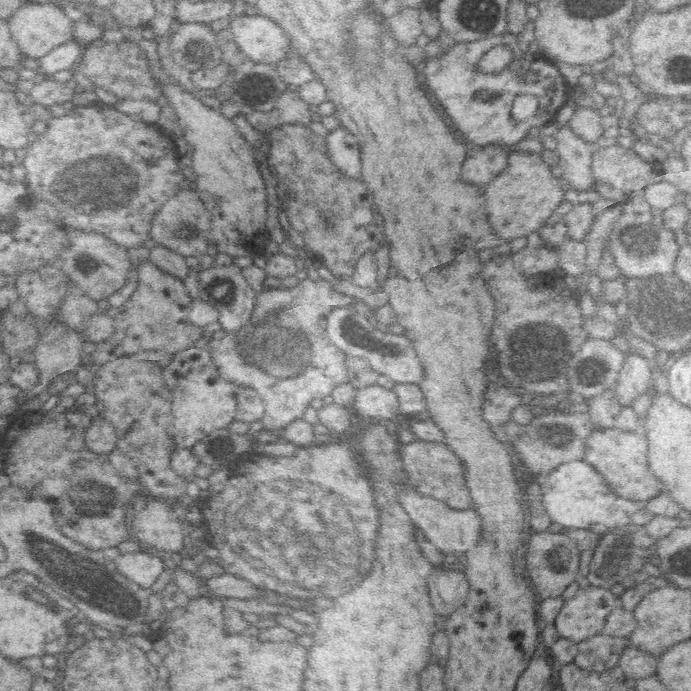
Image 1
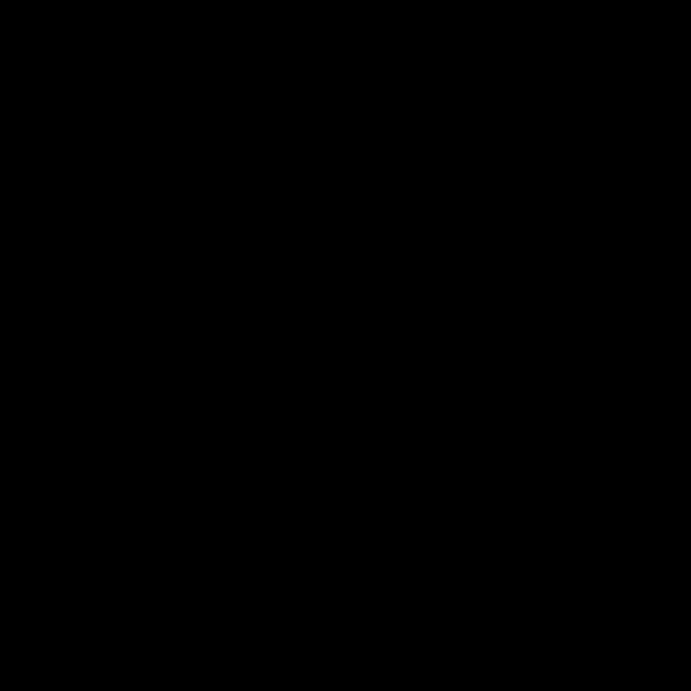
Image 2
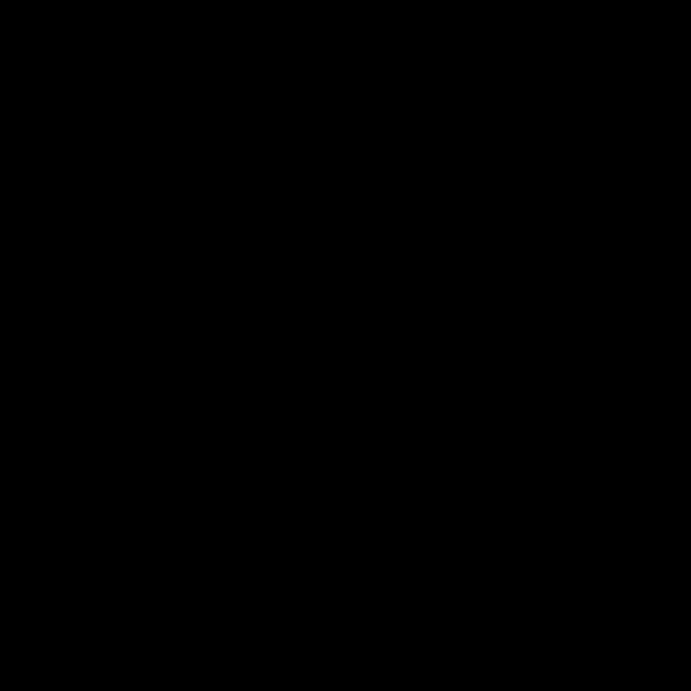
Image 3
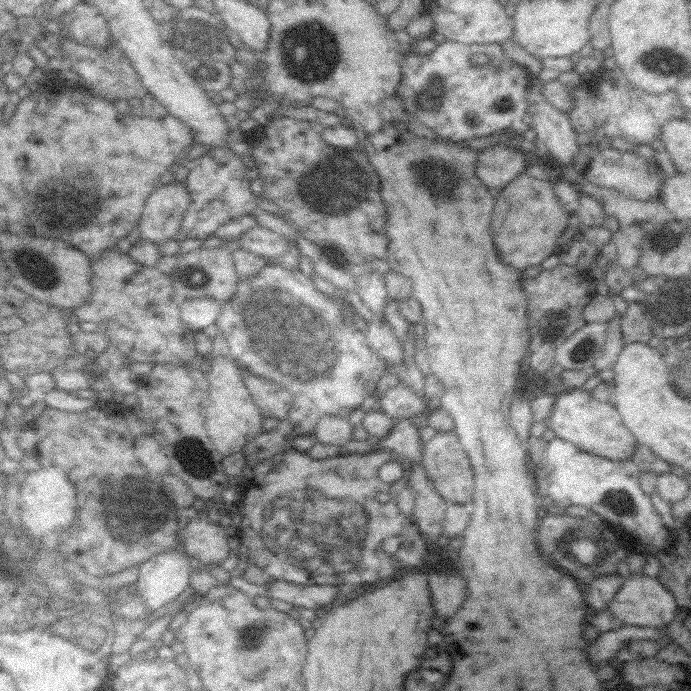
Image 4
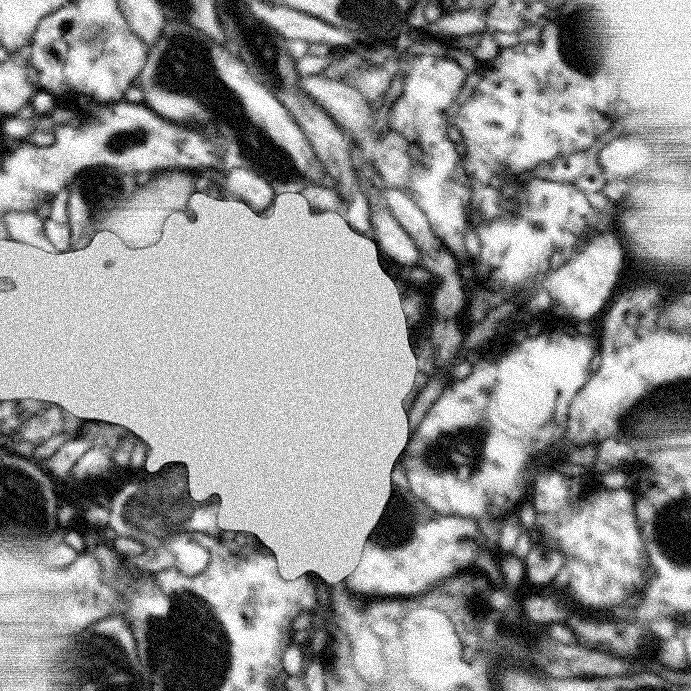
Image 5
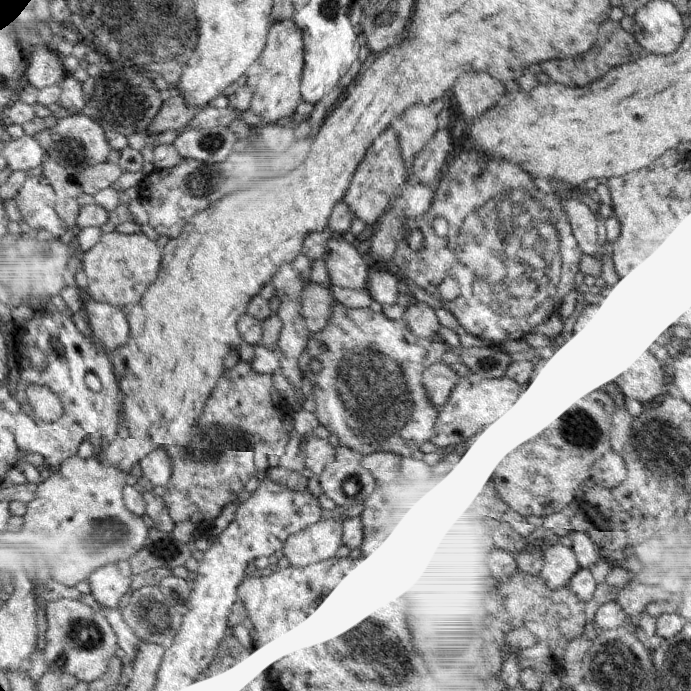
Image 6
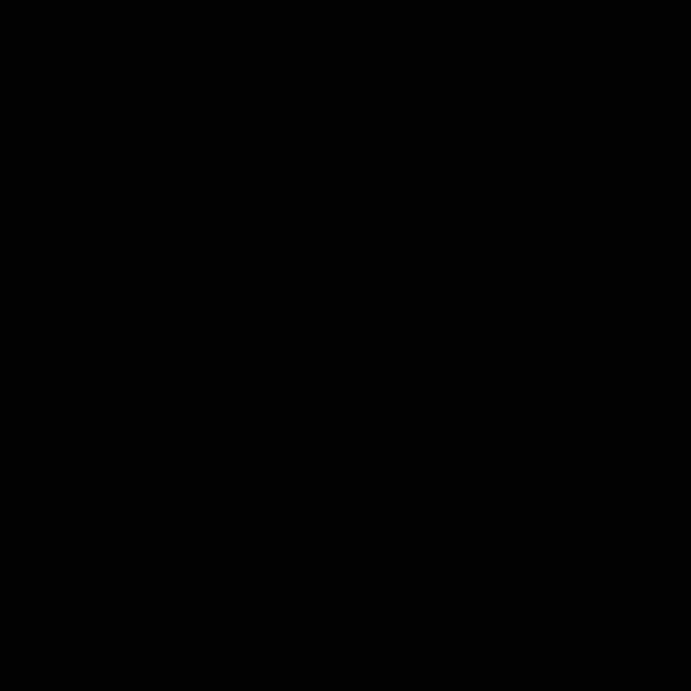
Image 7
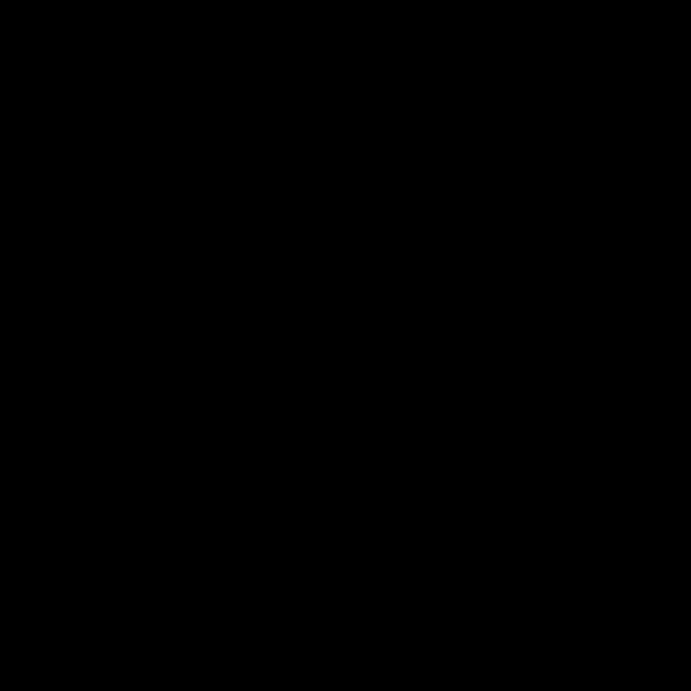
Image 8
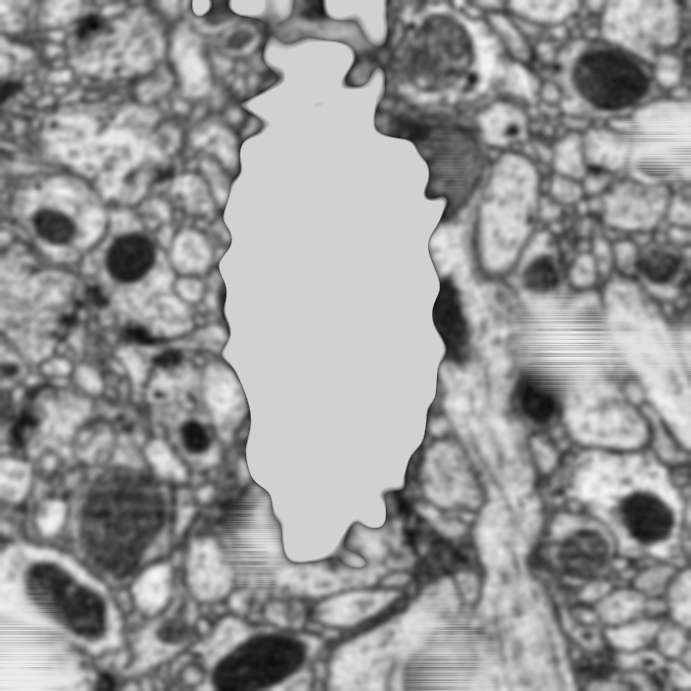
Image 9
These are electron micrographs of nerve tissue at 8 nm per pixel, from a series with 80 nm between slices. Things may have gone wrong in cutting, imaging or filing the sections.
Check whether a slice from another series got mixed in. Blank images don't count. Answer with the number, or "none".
5

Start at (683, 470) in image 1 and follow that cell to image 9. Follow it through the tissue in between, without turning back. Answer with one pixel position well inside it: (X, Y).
(636, 327)

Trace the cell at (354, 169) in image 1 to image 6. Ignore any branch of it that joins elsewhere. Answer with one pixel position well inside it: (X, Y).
(156, 467)

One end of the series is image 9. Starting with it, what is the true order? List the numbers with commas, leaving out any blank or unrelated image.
9, 4, 6, 1

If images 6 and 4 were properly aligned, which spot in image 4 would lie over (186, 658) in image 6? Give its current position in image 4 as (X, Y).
(133, 36)

